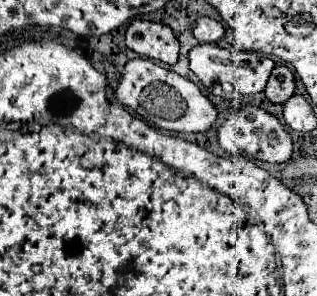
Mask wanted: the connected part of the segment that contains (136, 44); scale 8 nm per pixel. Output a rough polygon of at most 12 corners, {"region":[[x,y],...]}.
{"region":[[140,19],[126,29],[126,47],[174,65],[180,43],[168,25]]}

